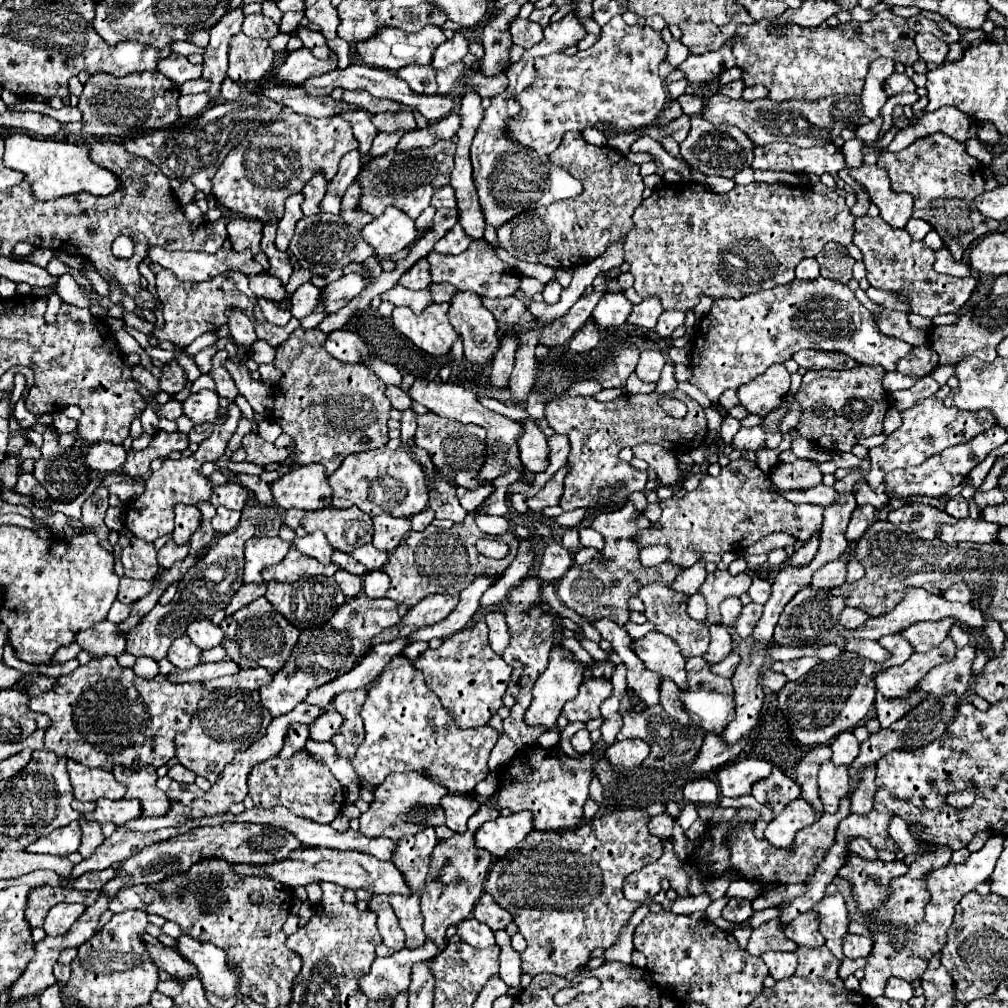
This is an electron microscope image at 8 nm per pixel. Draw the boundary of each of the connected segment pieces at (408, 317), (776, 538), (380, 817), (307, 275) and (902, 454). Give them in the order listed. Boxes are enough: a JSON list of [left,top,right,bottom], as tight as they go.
[[392,304,456,356],[746,532,798,554],[360,772,448,840],[286,268,312,296],[866,398,994,488]]

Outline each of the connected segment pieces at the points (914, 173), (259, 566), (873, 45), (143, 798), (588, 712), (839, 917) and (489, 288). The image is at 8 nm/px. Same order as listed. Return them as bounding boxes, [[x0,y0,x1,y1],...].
[[876,132,1000,260],[244,538,290,584],[734,12,920,102],[124,766,170,818],[562,678,612,722],[814,896,848,962],[428,240,520,298]]

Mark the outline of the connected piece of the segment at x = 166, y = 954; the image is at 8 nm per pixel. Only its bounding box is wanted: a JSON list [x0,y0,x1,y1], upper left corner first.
[146,944,198,980]

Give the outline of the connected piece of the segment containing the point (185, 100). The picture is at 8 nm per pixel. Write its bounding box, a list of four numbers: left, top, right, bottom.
[178,92,212,120]

